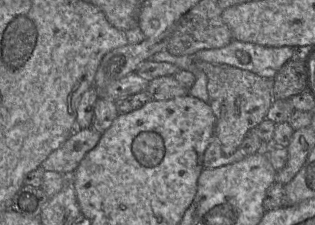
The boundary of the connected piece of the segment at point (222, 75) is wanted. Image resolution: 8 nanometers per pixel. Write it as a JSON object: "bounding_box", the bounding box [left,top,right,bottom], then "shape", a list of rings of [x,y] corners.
{"bounding_box":[195,60,273,156],"shape":[[[195,60],[195,64],[207,76],[208,104],[215,116],[214,135],[220,142],[223,154],[230,156],[240,147],[245,135],[266,119],[273,103],[273,81],[229,65],[199,60]]]}

